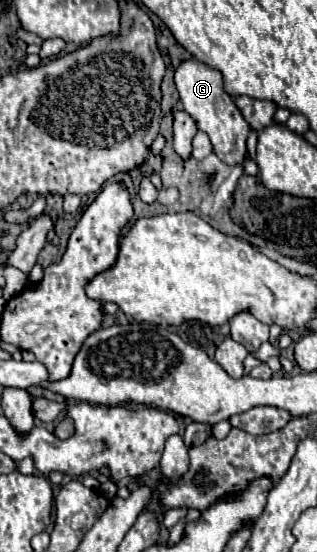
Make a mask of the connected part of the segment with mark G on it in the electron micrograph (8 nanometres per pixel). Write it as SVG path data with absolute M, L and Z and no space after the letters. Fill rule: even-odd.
M185 60L175 70L175 86L181 96L183 110L197 122L197 128L209 134L215 154L231 166L241 166L245 174L257 174L257 164L247 156L247 136L249 124L237 110L233 98L223 90L223 78L217 70L201 64L197 60Z

